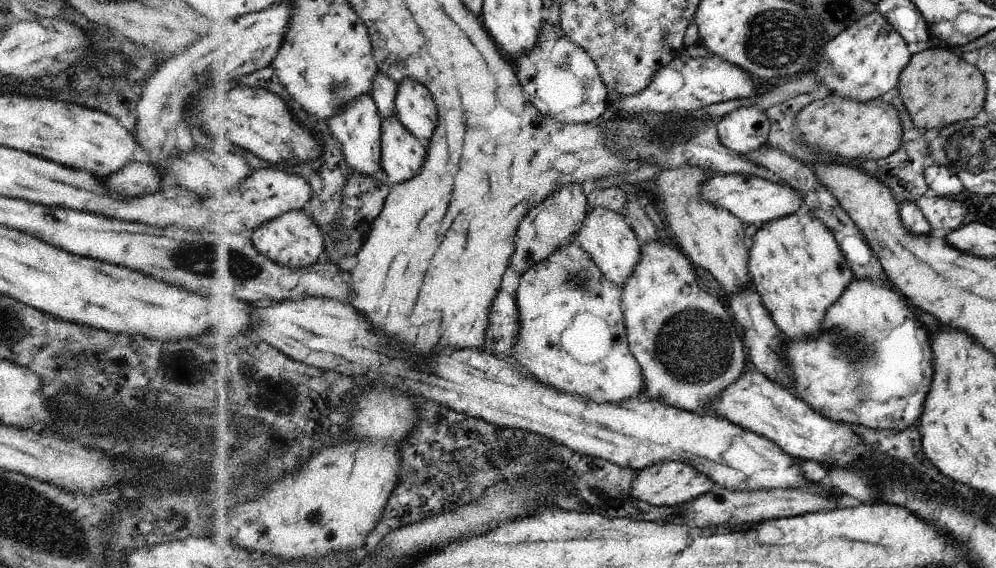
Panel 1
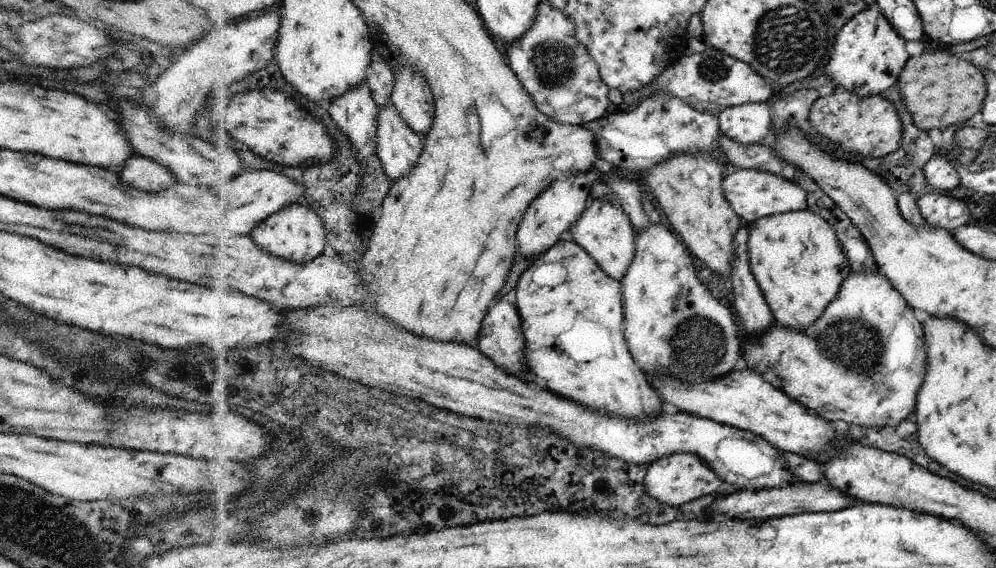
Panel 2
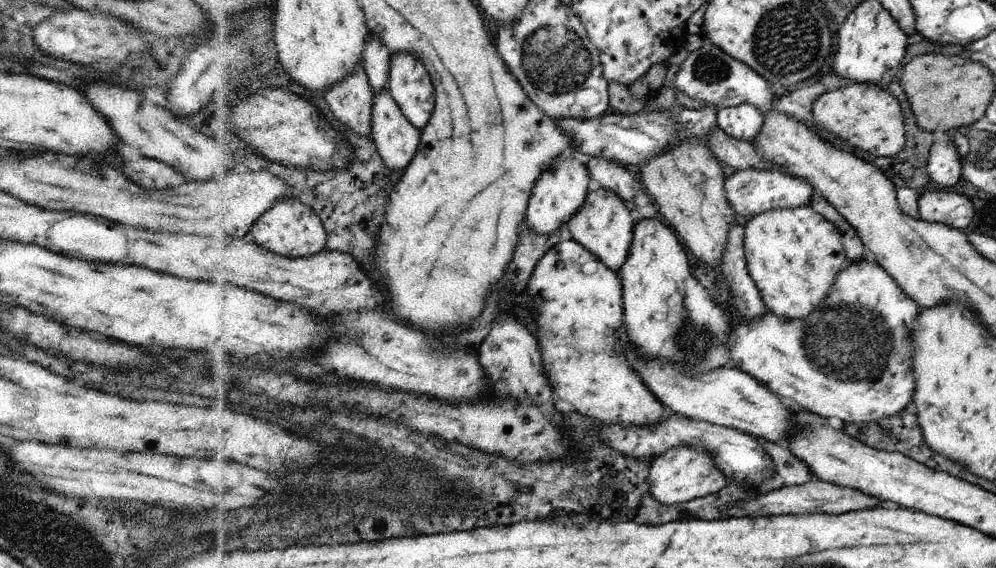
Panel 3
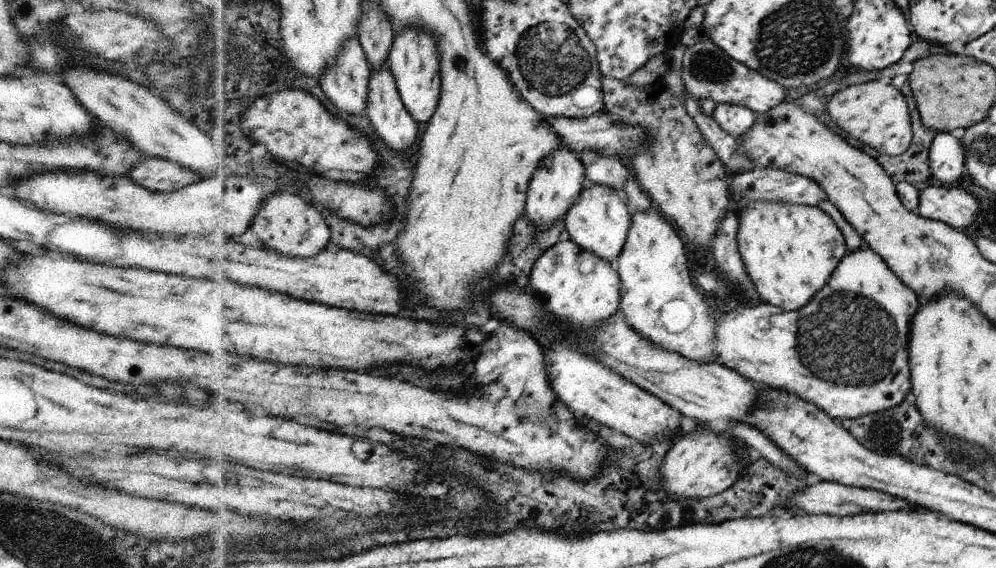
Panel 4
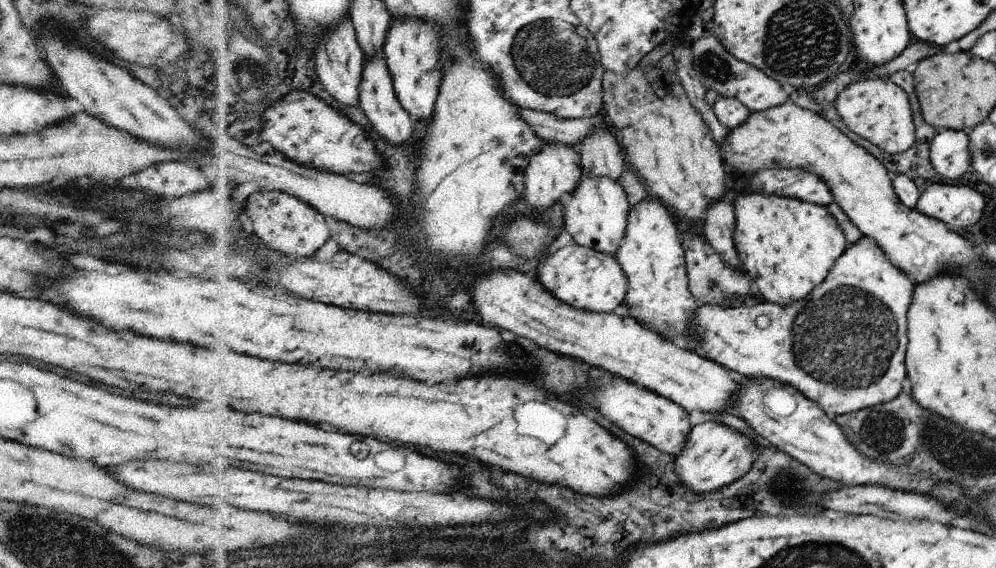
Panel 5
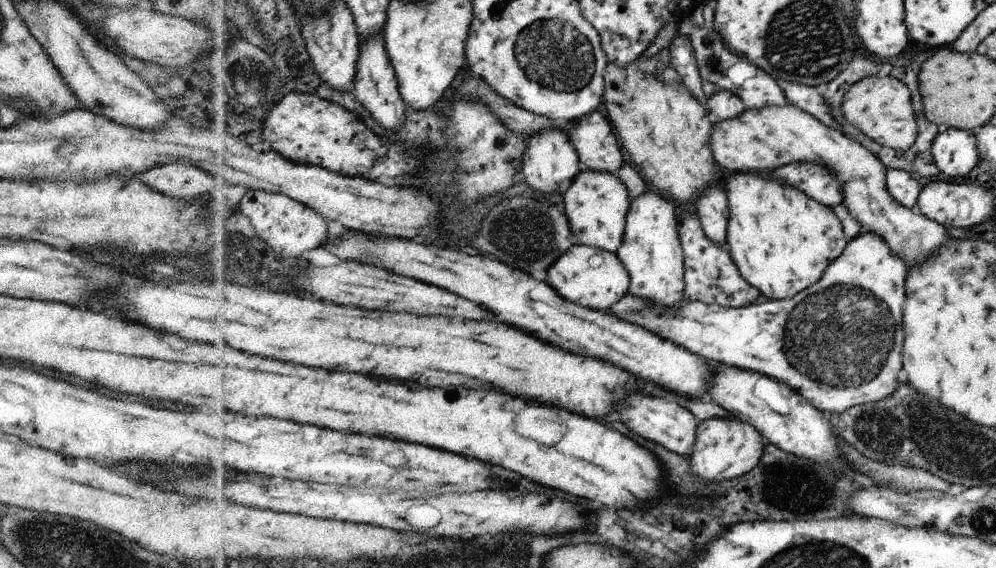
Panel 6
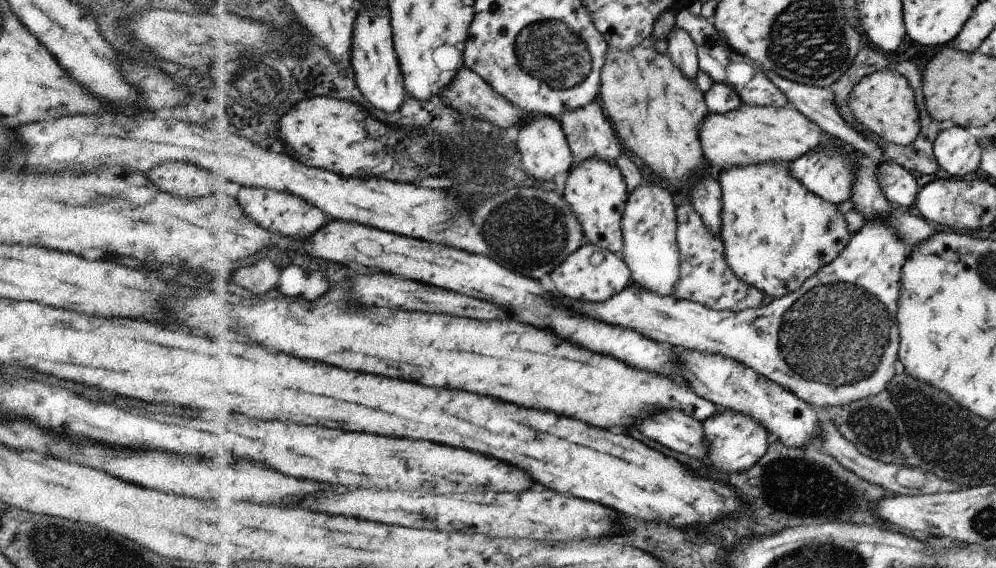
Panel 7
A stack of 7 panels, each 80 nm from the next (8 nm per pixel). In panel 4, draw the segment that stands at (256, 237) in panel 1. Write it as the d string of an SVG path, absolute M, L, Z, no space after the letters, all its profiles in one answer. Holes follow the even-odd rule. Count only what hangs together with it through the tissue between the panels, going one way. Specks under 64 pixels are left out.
M284 188L274 190L274 194L264 201L251 232L251 239L256 243L293 257L316 256L326 251L333 240L333 232L324 212L314 202Z

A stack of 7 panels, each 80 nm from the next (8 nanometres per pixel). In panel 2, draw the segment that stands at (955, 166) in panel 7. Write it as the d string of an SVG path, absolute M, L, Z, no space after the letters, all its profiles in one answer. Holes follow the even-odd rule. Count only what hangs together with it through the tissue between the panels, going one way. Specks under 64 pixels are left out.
M936 150L930 153L922 172L924 172L927 184L933 186L936 191L948 192L948 190L954 190L961 183L956 168L945 159L944 155L936 153Z

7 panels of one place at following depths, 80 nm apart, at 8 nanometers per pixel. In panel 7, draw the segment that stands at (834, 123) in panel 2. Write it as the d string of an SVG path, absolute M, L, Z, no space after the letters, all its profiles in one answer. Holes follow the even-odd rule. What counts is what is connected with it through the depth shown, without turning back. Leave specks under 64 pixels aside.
M894 69L877 71L862 78L850 94L849 108L867 130L873 131L892 144L910 145L919 137L922 129L913 89L908 80Z

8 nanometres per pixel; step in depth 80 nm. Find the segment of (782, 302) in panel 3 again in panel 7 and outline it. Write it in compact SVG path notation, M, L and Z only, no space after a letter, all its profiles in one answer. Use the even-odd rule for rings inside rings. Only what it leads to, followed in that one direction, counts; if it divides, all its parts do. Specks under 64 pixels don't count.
M766 162L758 166L736 166L716 178L722 190L722 228L719 236L726 248L728 266L744 283L761 291L768 300L795 293L825 265L835 261L851 241L838 206L806 190L791 174L790 163Z

